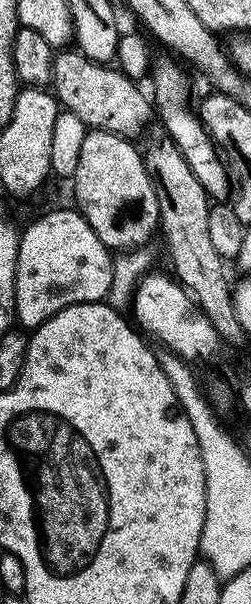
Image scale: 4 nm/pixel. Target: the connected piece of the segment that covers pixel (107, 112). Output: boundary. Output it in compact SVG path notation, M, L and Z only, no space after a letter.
M66 47L59 50L53 61L53 77L51 86L53 94L56 96L59 104L65 109L76 115L80 121L84 121L87 128L93 130L102 130L115 132L120 136L129 139L136 138L135 136L141 131L142 123L146 122L150 115L153 116L154 109L151 100L135 86L135 80L126 76L124 72L117 68L94 63L82 52L72 47Z

